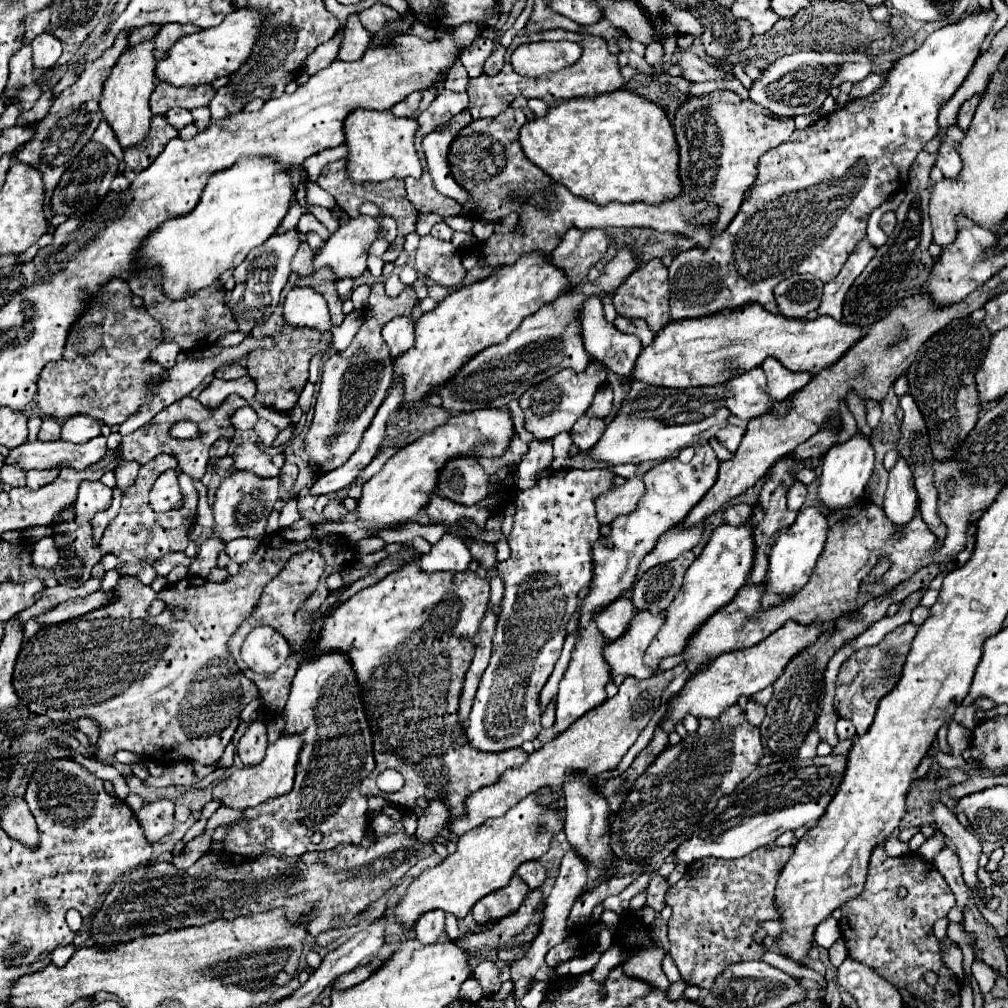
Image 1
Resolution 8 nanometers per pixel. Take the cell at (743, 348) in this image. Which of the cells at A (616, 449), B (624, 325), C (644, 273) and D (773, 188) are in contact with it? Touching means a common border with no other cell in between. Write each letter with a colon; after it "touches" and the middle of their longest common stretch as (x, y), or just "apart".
A: touches (672, 387)
B: touches (650, 343)
C: touches (662, 327)
D: touches (728, 309)

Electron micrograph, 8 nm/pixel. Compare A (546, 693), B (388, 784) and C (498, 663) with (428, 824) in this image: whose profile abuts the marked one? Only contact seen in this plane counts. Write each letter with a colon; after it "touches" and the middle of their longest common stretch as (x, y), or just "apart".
A: apart
B: apart
C: apart

